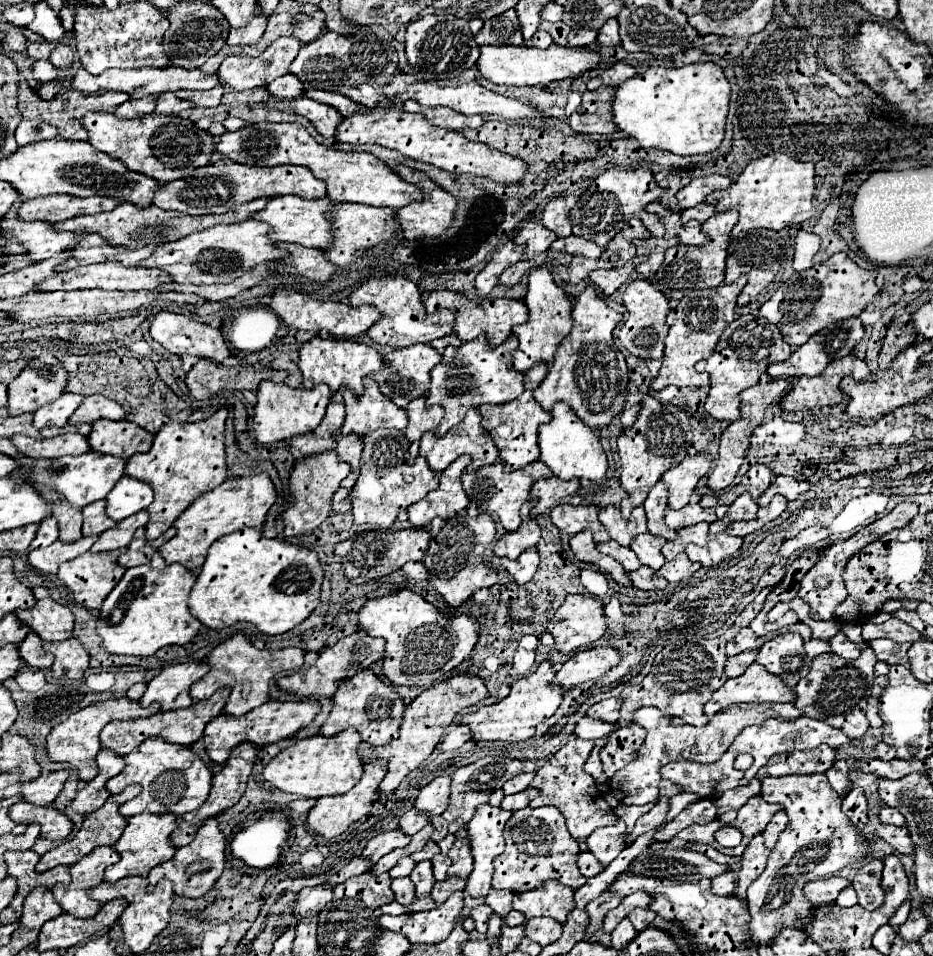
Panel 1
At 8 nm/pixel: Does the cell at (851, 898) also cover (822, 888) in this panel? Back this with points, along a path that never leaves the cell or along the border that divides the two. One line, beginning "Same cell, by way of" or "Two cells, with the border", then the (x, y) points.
Two cells, with the border (835, 903), (837, 897), (839, 896), (839, 893), (845, 887), (852, 886)

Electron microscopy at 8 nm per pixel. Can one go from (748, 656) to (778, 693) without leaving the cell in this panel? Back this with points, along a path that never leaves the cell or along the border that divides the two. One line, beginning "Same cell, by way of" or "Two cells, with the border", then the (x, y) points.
Two cells, with the border (728, 678), (735, 678), (739, 675), (742, 675), (749, 668), (749, 665), (752, 665), (754, 662), (756, 662)

